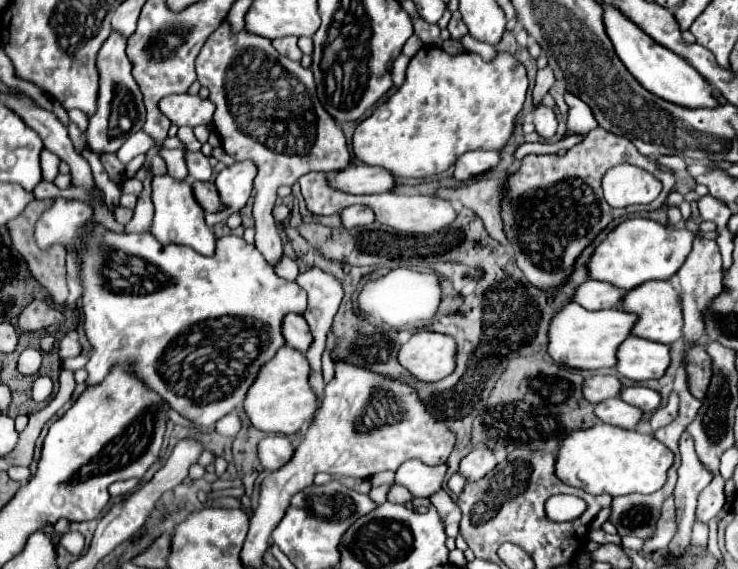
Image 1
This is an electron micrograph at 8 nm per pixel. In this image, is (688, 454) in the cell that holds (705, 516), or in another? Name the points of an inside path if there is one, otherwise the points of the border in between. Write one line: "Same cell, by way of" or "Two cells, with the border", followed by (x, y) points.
Two cells, with the border (695, 521), (698, 497), (702, 490), (705, 487), (707, 487), (710, 484), (710, 482), (714, 479), (714, 477)

